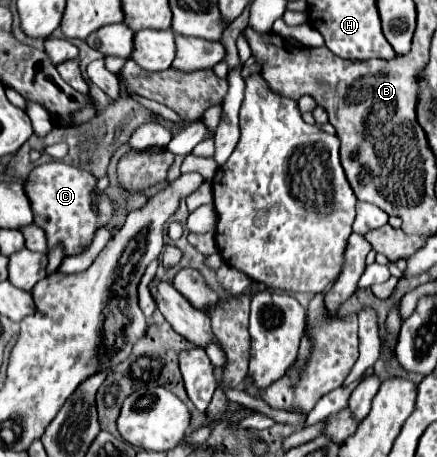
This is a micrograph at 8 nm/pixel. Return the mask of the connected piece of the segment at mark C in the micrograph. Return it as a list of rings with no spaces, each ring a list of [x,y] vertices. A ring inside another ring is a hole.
[[[62,161],[44,163],[44,165],[38,165],[30,171],[24,189],[26,189],[30,203],[32,203],[34,223],[46,231],[50,249],[56,243],[64,243],[66,255],[82,253],[84,247],[90,245],[94,231],[100,225],[106,225],[108,219],[116,213],[118,205],[102,195],[98,195],[98,215],[92,211],[90,193],[94,189],[94,185],[96,185],[96,179],[88,171],[82,171],[80,167],[66,165]]]

